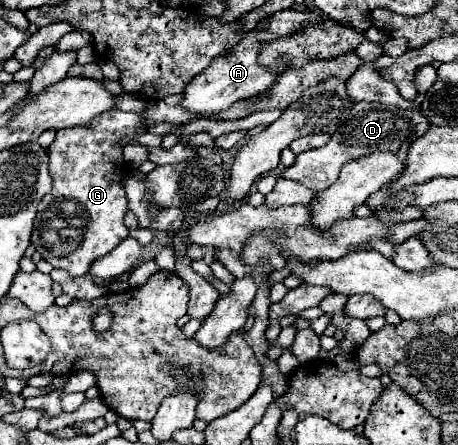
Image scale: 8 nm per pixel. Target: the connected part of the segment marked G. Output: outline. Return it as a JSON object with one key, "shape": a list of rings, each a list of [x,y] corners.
{"shape":[[[109,110],[99,114],[85,126],[73,126],[69,130],[57,130],[55,142],[49,146],[49,172],[53,176],[53,190],[41,200],[31,242],[35,250],[53,264],[55,268],[67,270],[71,276],[83,276],[89,270],[89,262],[109,254],[117,248],[127,236],[129,230],[123,224],[123,216],[127,212],[127,198],[123,188],[123,178],[129,176],[131,168],[123,160],[123,138],[135,138],[145,132],[143,116],[135,112]]]}

